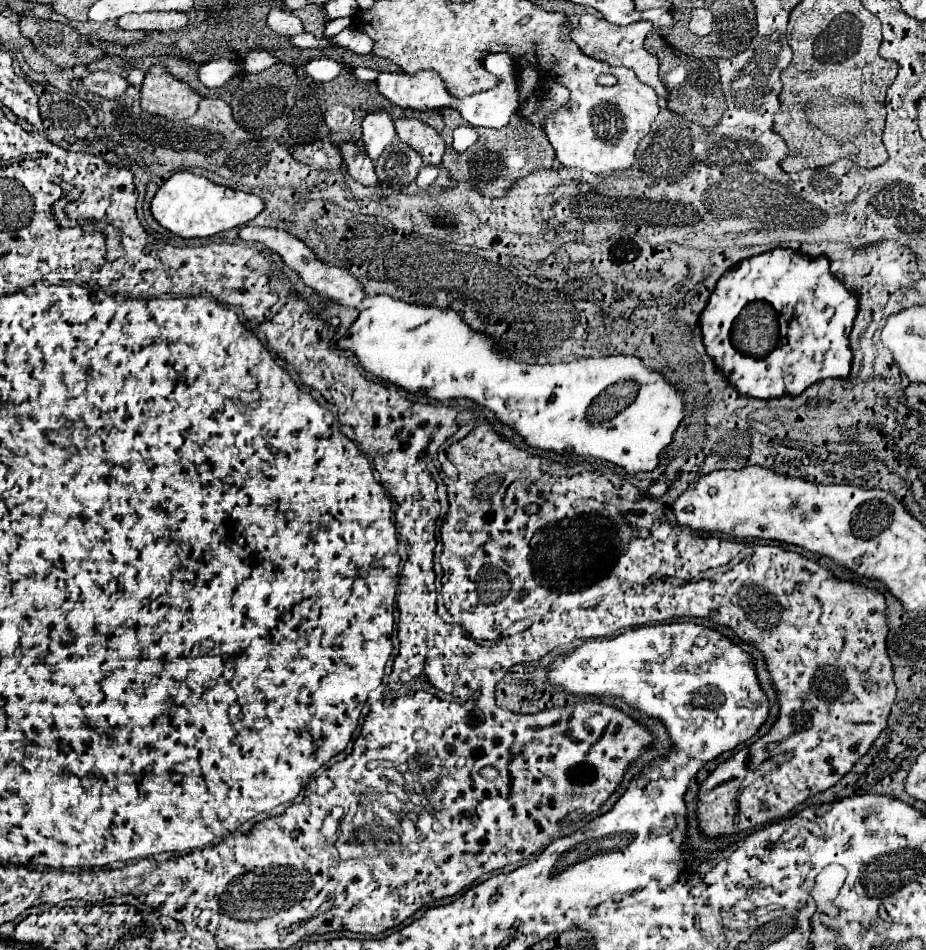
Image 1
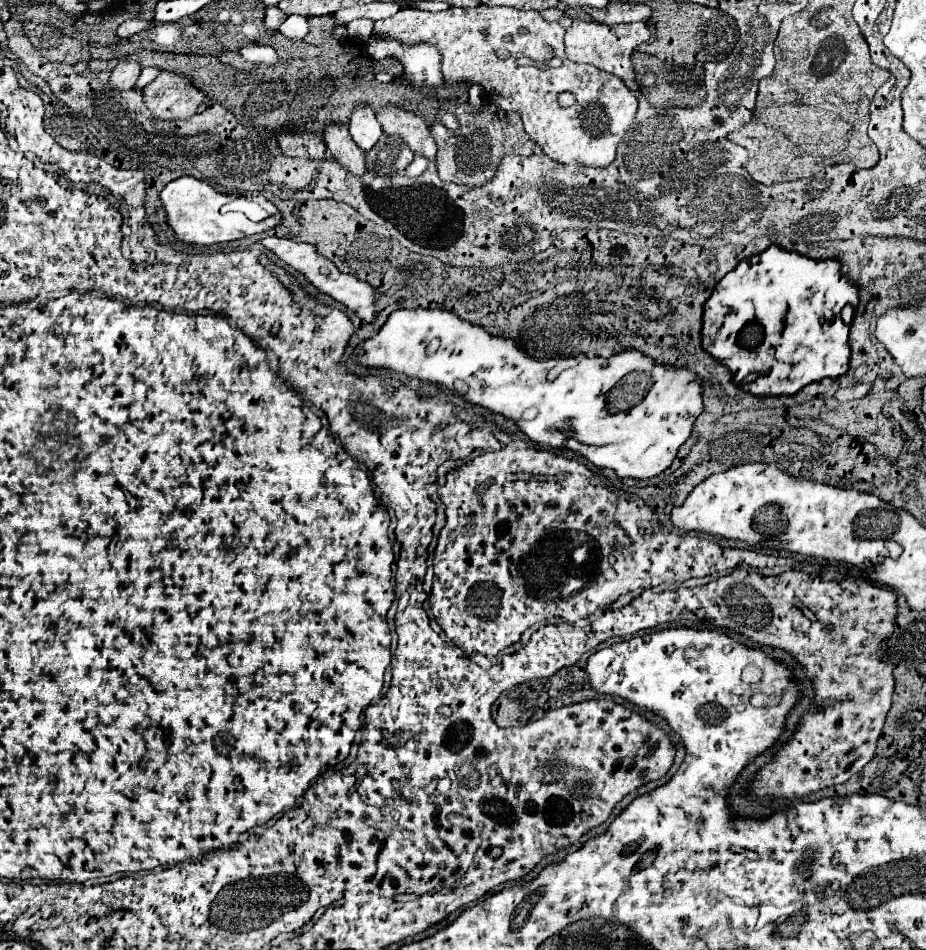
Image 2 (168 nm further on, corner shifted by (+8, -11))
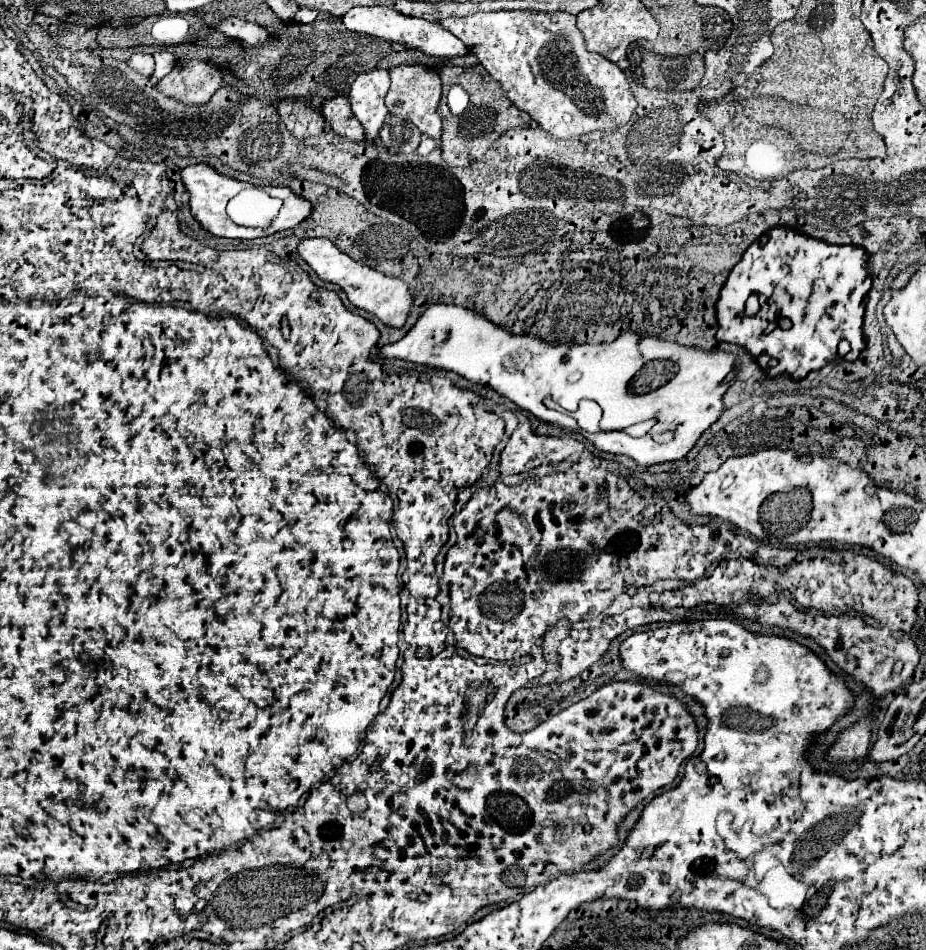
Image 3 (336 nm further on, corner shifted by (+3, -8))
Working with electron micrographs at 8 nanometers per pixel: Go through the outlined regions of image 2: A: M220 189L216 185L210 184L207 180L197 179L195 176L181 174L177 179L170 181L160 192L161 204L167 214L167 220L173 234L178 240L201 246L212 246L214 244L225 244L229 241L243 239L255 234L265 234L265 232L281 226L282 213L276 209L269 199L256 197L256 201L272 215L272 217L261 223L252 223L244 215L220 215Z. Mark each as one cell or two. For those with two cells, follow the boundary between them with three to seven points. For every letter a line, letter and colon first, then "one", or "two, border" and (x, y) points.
A: one

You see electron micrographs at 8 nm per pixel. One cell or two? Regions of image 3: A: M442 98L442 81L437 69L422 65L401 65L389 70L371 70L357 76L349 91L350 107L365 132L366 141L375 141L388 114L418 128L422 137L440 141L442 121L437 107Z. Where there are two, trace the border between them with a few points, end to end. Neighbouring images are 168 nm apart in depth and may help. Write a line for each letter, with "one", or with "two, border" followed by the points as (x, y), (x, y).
A: two, border (389, 70), (389, 87), (383, 99), (384, 106), (389, 113)

